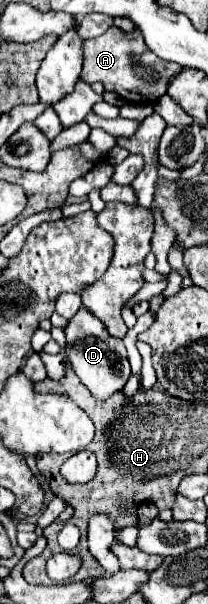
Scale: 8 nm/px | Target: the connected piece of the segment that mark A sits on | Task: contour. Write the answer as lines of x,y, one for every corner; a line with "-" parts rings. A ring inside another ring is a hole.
111,26
99,38
91,38
91,40
83,42
83,72
81,72
81,80
87,82
87,84
101,82
105,86
105,90
119,94
125,102
131,102
131,104
155,102
157,98
161,98
165,94
165,90
167,90
169,80
177,72
179,72
179,66
161,60
145,46
143,36
141,36
139,30
133,30
133,32
125,34
117,26
-
135,64
155,70
157,72
157,80
143,80
135,72

